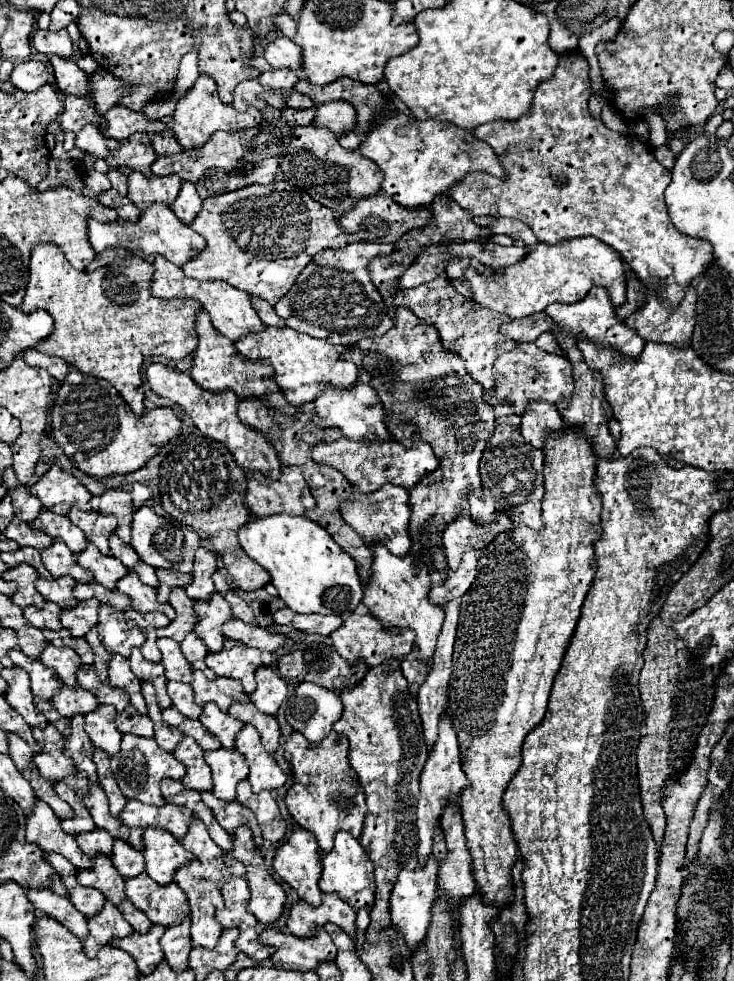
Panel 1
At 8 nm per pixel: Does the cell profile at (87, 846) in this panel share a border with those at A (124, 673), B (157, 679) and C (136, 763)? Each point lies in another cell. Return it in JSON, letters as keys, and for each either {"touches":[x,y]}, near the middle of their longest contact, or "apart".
{"A":"apart","B":"apart","C":"apart"}

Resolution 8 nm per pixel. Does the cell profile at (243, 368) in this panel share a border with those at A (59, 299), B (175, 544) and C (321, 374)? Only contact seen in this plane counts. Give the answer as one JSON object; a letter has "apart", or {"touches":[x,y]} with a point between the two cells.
{"A":{"touches":[195,330]},"B":"apart","C":{"touches":[272,369]}}

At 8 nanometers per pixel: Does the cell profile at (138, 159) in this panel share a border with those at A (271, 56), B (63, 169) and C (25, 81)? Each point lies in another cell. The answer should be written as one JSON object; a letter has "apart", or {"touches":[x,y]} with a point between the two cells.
{"A":"apart","B":"apart","C":"apart"}

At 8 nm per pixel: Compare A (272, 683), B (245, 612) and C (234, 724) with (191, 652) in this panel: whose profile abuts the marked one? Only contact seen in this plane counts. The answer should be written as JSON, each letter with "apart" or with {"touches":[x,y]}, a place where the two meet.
{"A":"apart","B":"apart","C":"apart"}

